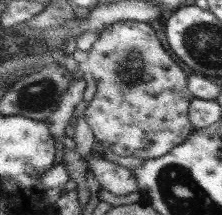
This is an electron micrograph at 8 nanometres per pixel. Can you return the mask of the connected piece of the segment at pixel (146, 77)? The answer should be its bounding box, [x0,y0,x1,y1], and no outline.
[83,21,193,159]

